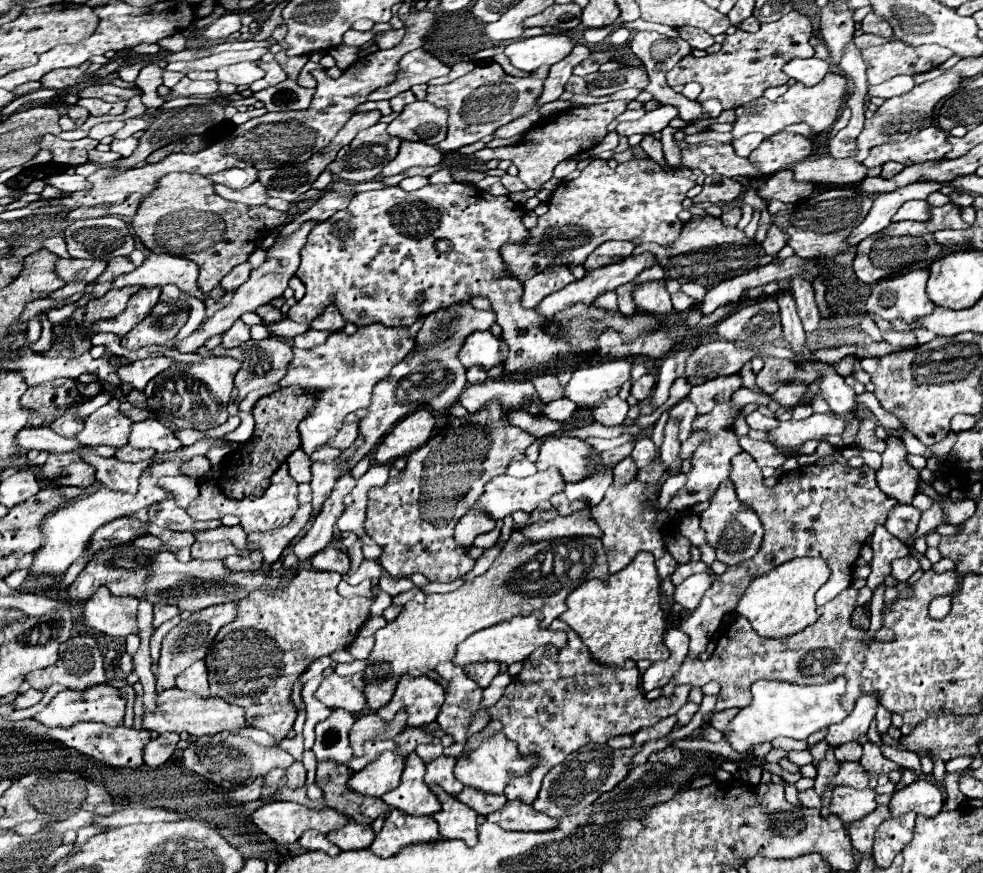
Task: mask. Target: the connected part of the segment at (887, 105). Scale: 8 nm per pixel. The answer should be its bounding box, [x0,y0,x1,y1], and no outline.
[856,72,962,162]

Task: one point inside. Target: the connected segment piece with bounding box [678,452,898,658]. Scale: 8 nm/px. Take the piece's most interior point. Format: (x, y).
(828, 511)

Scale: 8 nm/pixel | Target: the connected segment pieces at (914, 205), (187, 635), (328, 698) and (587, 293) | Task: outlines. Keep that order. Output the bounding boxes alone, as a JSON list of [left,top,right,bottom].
[[892,200,930,222],[156,602,236,692],[316,672,368,714],[536,252,656,318]]

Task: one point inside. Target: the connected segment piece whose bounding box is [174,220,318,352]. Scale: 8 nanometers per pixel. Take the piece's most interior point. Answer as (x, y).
(268, 281)

